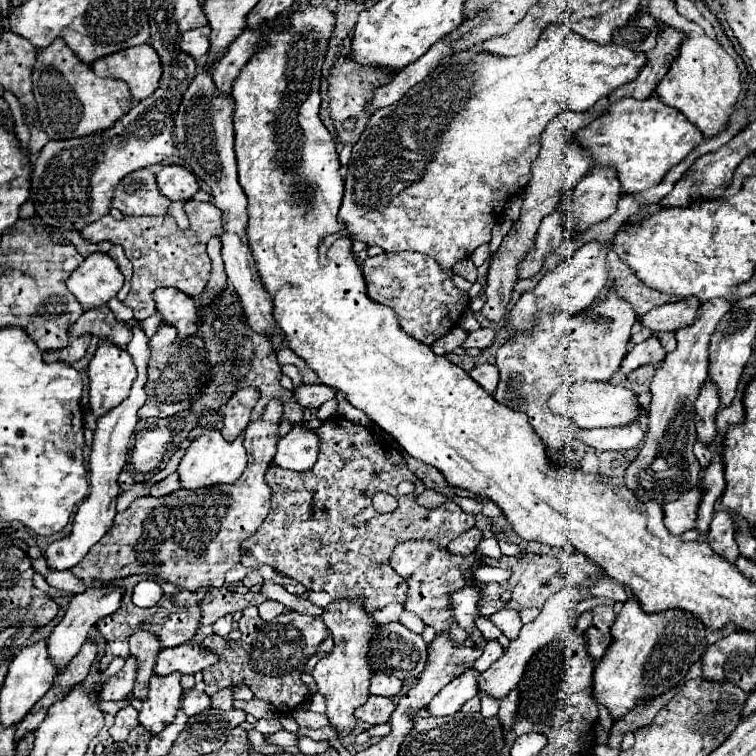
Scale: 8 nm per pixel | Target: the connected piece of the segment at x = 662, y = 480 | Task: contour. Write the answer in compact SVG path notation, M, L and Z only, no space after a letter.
M727 299L705 301L691 325L677 329L677 349L667 353L665 361L651 379L651 405L649 405L649 429L641 453L631 461L625 471L625 485L641 499L655 499L665 505L679 499L685 491L699 483L699 461L693 455L695 443L695 399L699 397L701 385L707 381L707 353L709 337L715 331L719 319L729 311L731 303Z

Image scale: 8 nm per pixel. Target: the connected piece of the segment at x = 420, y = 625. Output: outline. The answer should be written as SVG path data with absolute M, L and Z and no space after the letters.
M403 611L401 613L401 617L399 617L399 621L409 629L409 631L413 631L413 633L423 633L423 629L425 629L425 623L421 621L421 617L419 615L413 615L411 611Z

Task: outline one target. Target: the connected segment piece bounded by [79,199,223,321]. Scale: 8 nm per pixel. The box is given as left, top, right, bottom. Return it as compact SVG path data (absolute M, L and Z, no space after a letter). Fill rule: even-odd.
M191 199L189 203L185 203L185 213L189 217L187 231L181 231L175 219L169 215L123 217L121 221L113 219L111 215L105 215L79 231L81 237L89 243L109 241L113 245L121 245L127 259L133 263L131 291L123 303L133 309L135 321L143 321L155 313L155 303L151 295L157 287L175 287L185 295L199 299L209 281L211 259L207 257L205 247L213 235L223 235L221 211L213 203L199 203Z

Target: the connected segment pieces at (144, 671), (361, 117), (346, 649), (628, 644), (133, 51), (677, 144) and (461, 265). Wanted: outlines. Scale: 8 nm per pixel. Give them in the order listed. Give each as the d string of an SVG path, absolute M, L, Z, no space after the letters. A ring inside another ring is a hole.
M137 631L133 639L129 639L129 645L131 645L131 655L137 659L137 679L131 691L131 699L145 701L149 691L149 679L153 675L155 659L161 647L157 645L155 635L149 635L149 631Z
M339 55L337 57L337 61L331 69L331 77L329 77L329 99L331 99L331 117L335 121L337 135L339 135L341 143L357 143L357 139L363 133L363 129L367 125L367 119L369 119L369 115L365 115L365 103L373 97L373 91L379 85L385 85L387 81L391 81L391 75L381 71L381 69L357 67L357 63L353 63L349 55ZM351 117L357 119L359 123L355 121L355 127L351 131L347 131L347 129L343 129L343 123Z
M333 601L325 607L323 611L323 621L329 627L333 639L335 639L335 647L331 651L329 657L321 659L315 669L313 669L313 679L317 683L317 691L325 697L325 705L327 711L325 715L329 717L329 725L335 727L339 737L347 737L355 725L355 709L365 705L367 697L369 697L369 679L371 679L371 667L369 667L369 635L373 635L373 627L375 621L369 617L369 613L363 611L361 601Z
M633 595L615 617L611 639L613 643L593 669L591 693L597 703L609 709L613 721L619 721L639 703L655 699L677 687L707 647L707 631L697 617L687 611L665 611L653 615L641 613Z
M151 45L129 47L117 55L99 59L93 65L97 77L121 79L129 85L133 99L143 101L153 95L161 83L161 61Z
M649 97L643 101L615 101L601 119L595 119L589 127L577 131L569 143L581 145L595 165L615 169L621 191L633 195L659 185L667 171L683 161L701 141L703 133L689 123L681 111L661 103L657 97Z
M469 257L463 259L463 261L459 261L459 263L455 263L455 265L453 265L453 273L465 277L465 279L471 281L471 283L477 281L477 267L473 265L473 261L471 261Z

